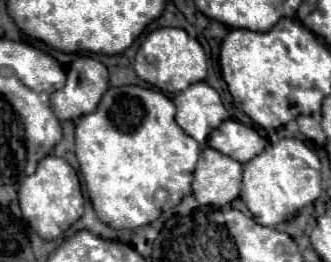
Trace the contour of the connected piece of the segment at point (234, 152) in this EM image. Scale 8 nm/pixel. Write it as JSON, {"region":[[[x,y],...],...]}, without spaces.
{"region":[[[225,120],[221,128],[215,128],[209,134],[209,146],[219,150],[225,156],[245,164],[265,148],[265,140],[249,126],[237,120]]]}

